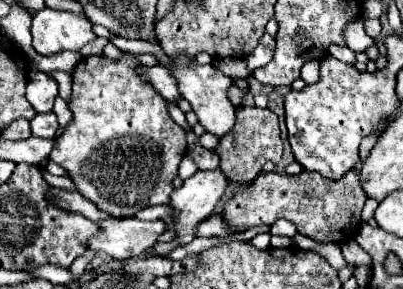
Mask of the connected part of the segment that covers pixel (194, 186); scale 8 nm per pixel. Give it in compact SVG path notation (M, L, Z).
M218 168L218 170L206 170L206 172L198 170L192 178L184 180L184 184L170 194L168 204L176 210L172 220L174 220L174 232L176 232L174 242L178 246L186 246L186 244L190 244L194 240L198 224L212 216L212 212L216 208L216 202L222 198L224 190L226 190L226 176L222 176L222 170Z

